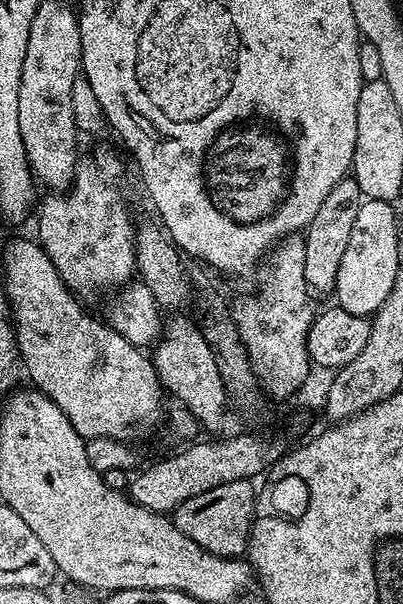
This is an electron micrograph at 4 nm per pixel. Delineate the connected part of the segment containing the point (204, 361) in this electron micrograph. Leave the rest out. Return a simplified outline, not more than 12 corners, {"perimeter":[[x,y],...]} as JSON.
{"perimeter":[[189,317],[165,322],[152,360],[165,392],[214,435],[227,385]]}

